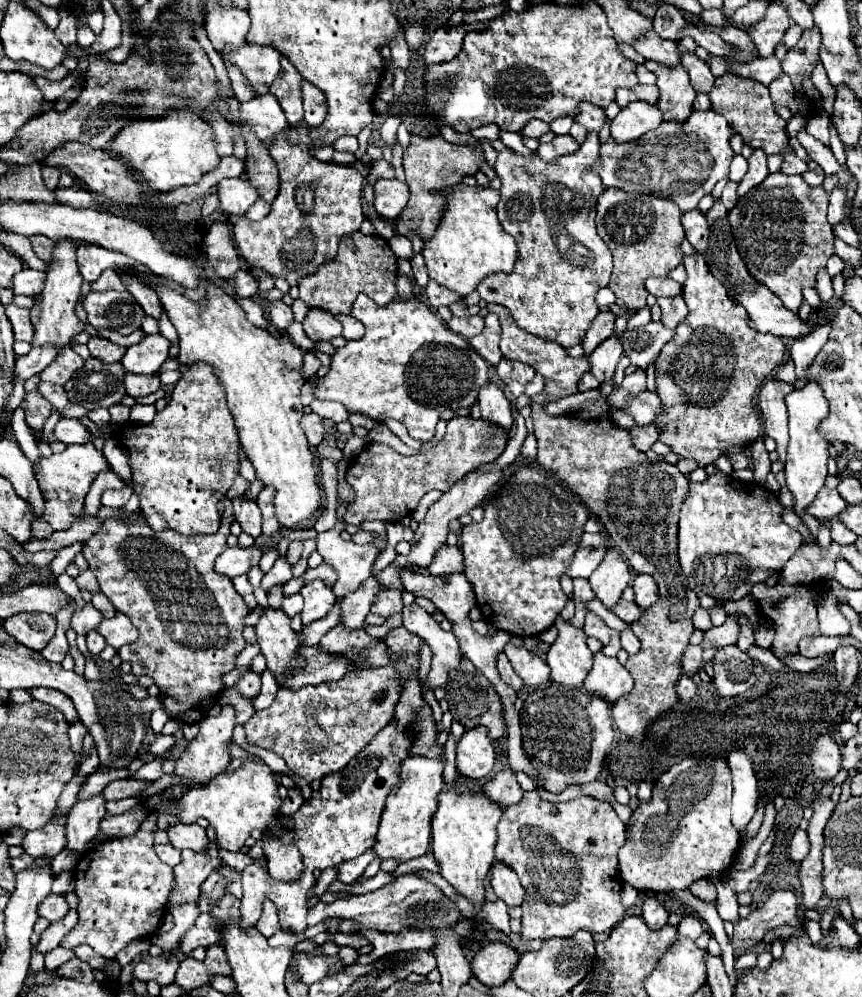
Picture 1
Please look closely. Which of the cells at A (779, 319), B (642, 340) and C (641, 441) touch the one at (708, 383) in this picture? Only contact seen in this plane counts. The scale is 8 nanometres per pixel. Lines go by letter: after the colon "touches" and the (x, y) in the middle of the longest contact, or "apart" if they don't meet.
A: touches (750, 323)
B: touches (670, 339)
C: touches (657, 429)

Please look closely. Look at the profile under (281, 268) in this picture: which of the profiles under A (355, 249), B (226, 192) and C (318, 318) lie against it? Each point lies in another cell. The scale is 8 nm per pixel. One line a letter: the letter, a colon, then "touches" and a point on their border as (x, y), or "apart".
A: touches (330, 259)
B: touches (236, 216)
C: apart

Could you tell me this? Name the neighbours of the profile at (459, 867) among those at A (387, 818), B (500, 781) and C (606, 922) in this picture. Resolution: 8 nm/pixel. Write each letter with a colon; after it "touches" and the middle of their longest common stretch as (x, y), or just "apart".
A: touches (431, 818)
B: touches (491, 800)
C: touches (497, 835)

